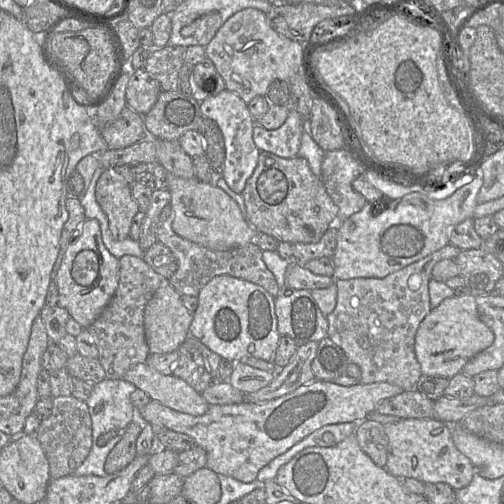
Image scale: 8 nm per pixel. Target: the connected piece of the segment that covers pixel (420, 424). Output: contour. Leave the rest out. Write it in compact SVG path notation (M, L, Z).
M401 419L384 425L388 439L385 468L393 476L414 478L422 483L446 483L454 490L469 485L474 466L453 443L451 425L437 419Z

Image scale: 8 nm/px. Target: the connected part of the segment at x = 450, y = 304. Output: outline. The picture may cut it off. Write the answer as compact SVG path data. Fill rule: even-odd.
M453 296L432 308L420 323L415 335L415 355L422 374L450 379L493 341L492 330L479 317L475 296Z

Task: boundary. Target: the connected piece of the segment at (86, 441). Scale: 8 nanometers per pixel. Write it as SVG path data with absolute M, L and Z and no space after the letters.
M72 395L54 397L51 414L41 420L36 436L49 463L50 478L73 474L87 458L92 447L92 420L88 405Z

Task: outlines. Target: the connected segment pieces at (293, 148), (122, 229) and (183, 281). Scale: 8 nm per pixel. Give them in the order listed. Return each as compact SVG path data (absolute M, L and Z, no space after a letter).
M291 109L283 125L275 130L255 124L253 140L260 151L267 151L282 158L292 158L298 156L304 131L305 120L295 109Z
M106 168L97 181L95 196L107 215L113 239L128 238L133 218L140 211L132 196L131 186L120 179L112 168Z
M167 204L161 211L156 236L158 241L167 246L177 259L177 270L168 279L171 286L181 295L197 297L200 290L215 276L231 275L262 286L274 298L280 287L274 274L268 269L262 258L262 250L255 243L248 243L226 251L216 251L191 242L179 236L172 228L173 209Z

